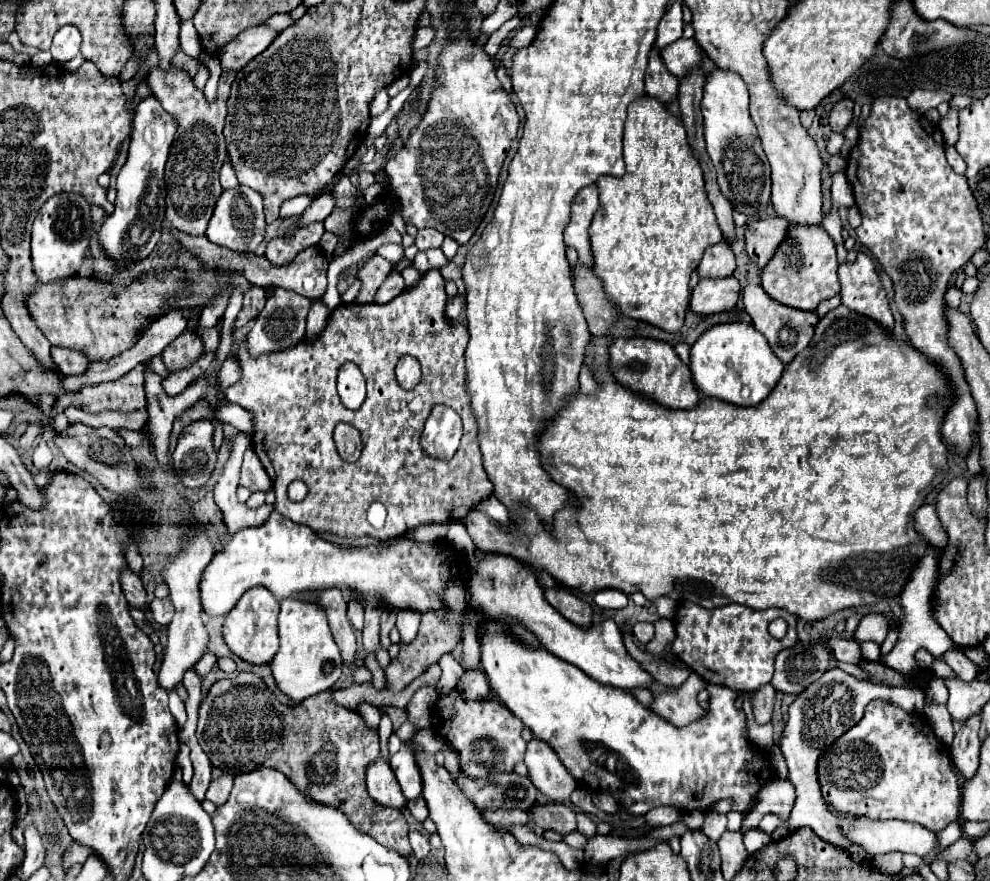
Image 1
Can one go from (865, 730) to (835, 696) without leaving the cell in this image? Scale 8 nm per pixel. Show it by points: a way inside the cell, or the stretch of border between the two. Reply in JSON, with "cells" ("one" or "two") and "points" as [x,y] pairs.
{"cells":"two","points":[[843,735],[851,730],[851,728],[854,728],[855,724],[859,723],[859,720],[864,716],[864,711],[868,704]]}

